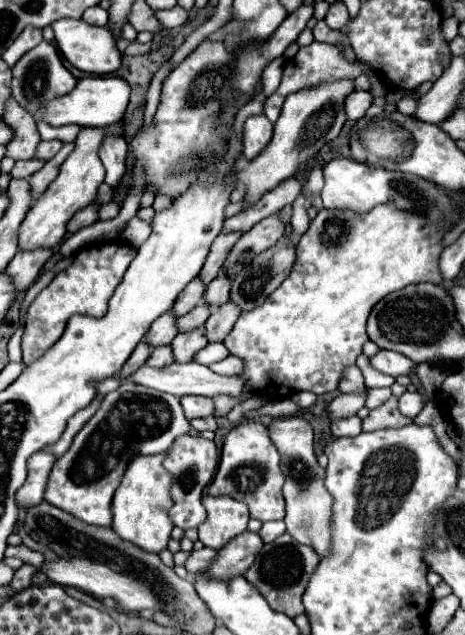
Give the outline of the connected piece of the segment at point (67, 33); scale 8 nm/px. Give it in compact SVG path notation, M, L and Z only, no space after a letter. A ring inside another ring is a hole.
M62 18L52 22L52 30L60 52L78 70L90 72L90 74L110 74L120 68L120 52L116 48L114 34L110 30L90 26L84 20L74 20L74 18Z

